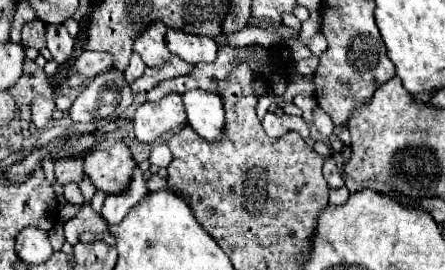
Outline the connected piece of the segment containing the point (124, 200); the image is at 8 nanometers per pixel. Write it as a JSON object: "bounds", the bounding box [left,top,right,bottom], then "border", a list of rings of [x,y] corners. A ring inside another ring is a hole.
{"bounds":[100,167,148,223],"border":[[[136,167],[134,177],[130,179],[130,189],[126,189],[126,193],[106,195],[106,203],[104,203],[100,215],[110,223],[120,223],[126,217],[126,213],[130,211],[130,207],[134,207],[146,193],[148,193],[148,189],[144,183],[144,175],[142,175],[140,167]]]}

